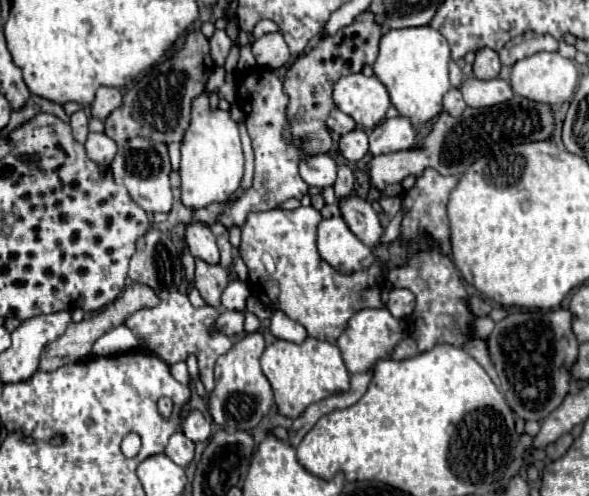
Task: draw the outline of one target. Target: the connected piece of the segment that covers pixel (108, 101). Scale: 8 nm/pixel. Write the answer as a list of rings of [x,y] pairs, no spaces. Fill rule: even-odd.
[[[100,87],[92,103],[92,117],[104,121],[122,103],[122,93],[114,87]]]

